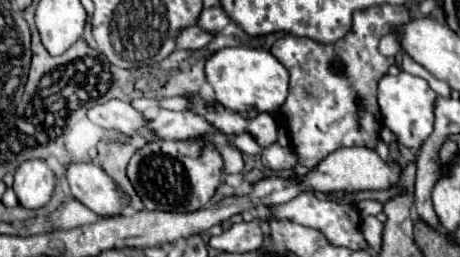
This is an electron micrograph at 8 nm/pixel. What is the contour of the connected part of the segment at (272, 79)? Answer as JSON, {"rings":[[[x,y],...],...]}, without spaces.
{"rings":[[[225,47],[213,53],[205,63],[205,75],[215,89],[217,101],[235,113],[245,113],[251,107],[257,111],[277,111],[289,93],[287,69],[269,53],[251,47]]]}

